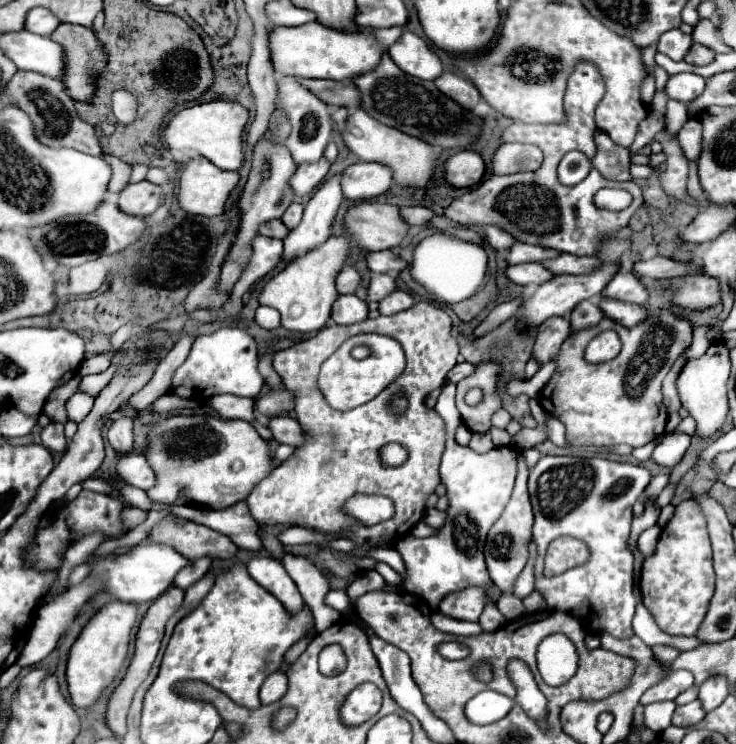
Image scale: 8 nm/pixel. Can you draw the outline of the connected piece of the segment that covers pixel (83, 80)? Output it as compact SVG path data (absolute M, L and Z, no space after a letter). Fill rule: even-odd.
M61 24L51 34L51 38L55 42L59 42L67 52L67 74L63 76L63 82L67 84L69 94L81 102L93 102L95 90L97 90L97 78L103 72L103 68L107 66L105 46L99 42L99 38L95 36L95 32L91 28L83 28L77 24Z

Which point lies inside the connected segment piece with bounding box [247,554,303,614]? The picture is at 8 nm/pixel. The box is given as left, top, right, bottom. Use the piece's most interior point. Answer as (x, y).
(269, 573)

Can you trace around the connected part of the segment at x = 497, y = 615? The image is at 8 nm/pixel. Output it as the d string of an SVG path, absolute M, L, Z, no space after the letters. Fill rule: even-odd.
M495 600L485 602L485 610L483 610L478 623L483 626L485 632L495 632L497 628L501 628L505 624L505 618L501 616L501 612L497 610Z

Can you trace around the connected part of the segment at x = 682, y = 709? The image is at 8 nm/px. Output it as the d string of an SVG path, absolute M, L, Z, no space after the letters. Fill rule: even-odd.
M693 700L693 702L685 704L685 706L677 706L677 710L673 714L673 724L675 726L689 726L691 728L697 722L701 722L703 716L705 716L705 710L703 710L701 702Z

